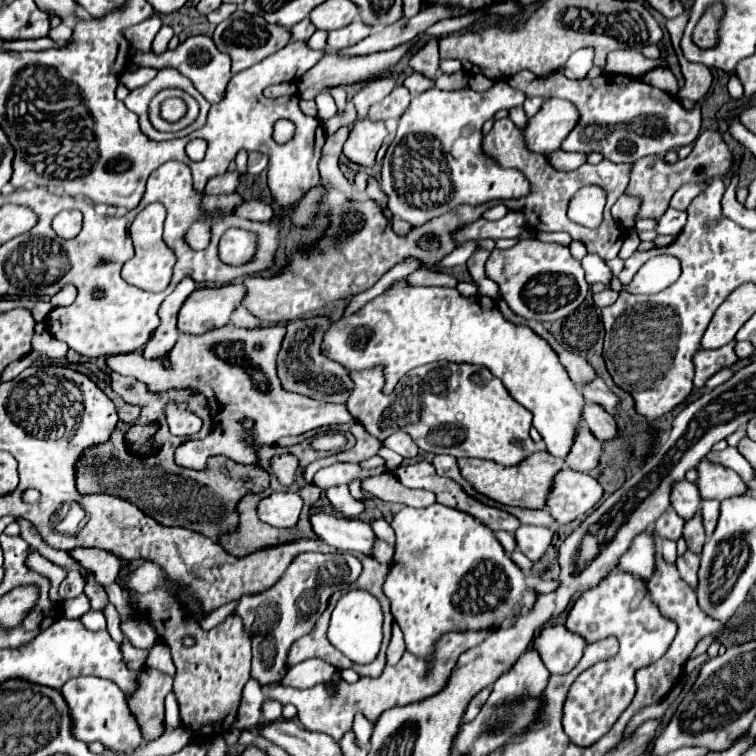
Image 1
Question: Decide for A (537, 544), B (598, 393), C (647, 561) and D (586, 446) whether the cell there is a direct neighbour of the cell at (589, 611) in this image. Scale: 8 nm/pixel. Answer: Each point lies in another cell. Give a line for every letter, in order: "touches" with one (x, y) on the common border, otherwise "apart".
A: apart
B: apart
C: touches (632, 573)
D: apart

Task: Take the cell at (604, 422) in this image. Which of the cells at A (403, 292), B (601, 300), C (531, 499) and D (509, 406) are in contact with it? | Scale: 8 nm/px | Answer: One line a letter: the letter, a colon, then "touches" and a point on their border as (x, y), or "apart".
A: touches (582, 412)
B: apart
C: apart
D: apart

